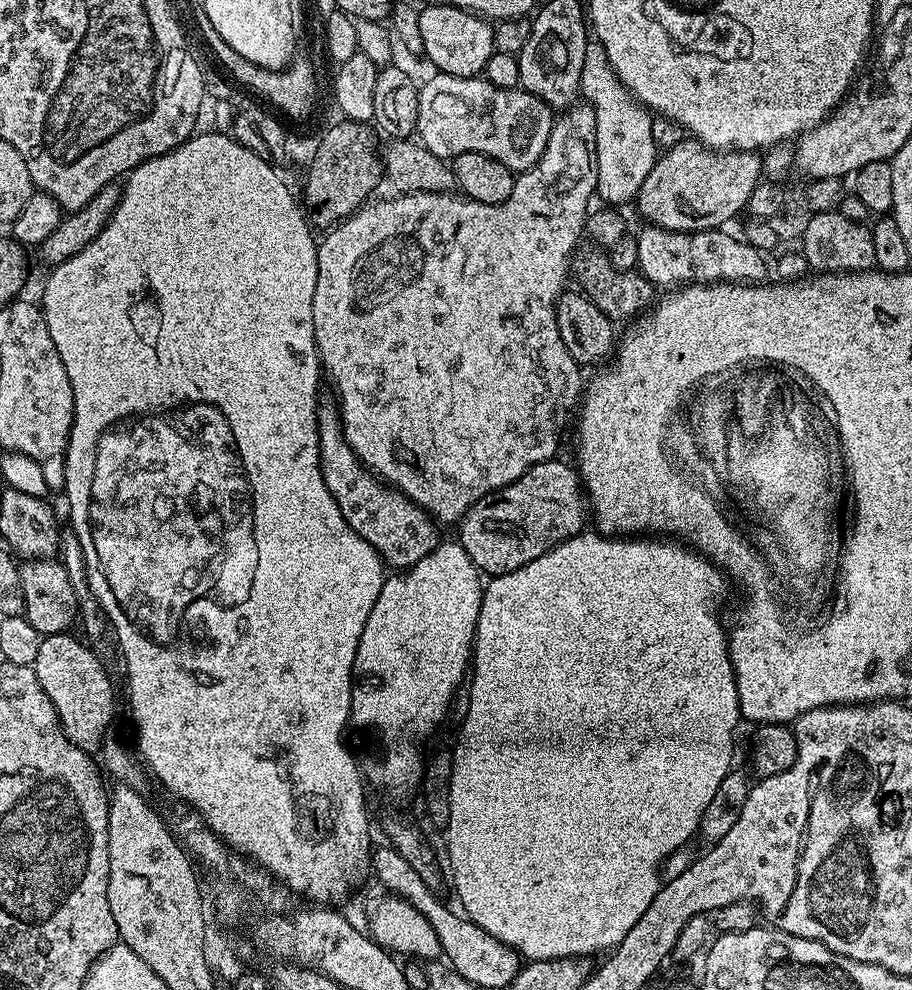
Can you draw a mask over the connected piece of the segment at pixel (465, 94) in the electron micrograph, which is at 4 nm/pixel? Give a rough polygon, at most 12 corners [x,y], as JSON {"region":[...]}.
{"region":[[432,74],[415,135],[430,154],[486,154],[519,174],[554,110],[523,88]]}

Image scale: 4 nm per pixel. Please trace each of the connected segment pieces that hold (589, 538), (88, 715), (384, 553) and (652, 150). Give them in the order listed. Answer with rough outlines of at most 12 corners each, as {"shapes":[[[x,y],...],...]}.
{"shapes":[[[672,538],[487,581],[450,756],[463,915],[626,938],[741,719]],[[72,634],[43,637],[32,668],[70,742],[113,727],[103,662]],[[316,410],[320,469],[342,518],[392,570],[442,542],[424,509],[346,442]],[[586,42],[580,96],[598,125],[596,192],[631,205],[656,164],[645,108]]]}

